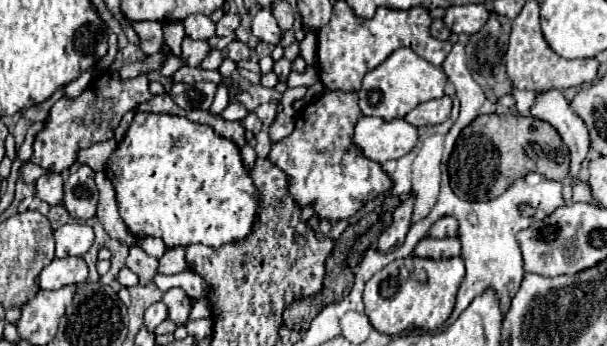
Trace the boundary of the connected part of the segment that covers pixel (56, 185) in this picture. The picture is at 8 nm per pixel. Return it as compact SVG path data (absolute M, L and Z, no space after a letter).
M50 172L36 180L36 196L46 204L60 204L62 202L62 174Z

